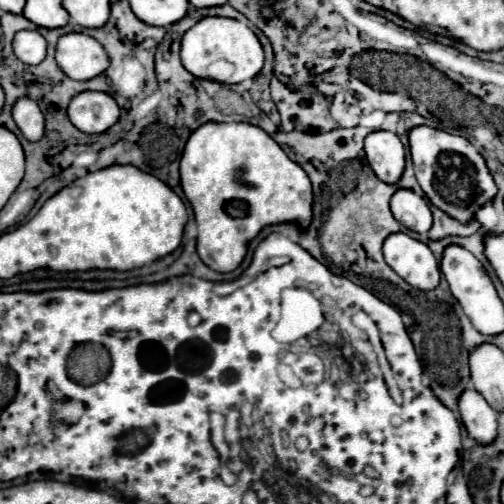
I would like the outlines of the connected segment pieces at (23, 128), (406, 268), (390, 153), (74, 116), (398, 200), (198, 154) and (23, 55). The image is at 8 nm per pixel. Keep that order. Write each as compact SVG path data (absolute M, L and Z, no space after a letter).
M20 98L14 104L12 116L26 140L38 142L44 136L44 116L36 106L36 102L32 102L30 98Z
M396 232L386 238L384 258L388 266L412 288L428 292L440 284L440 268L432 250L404 232Z
M394 132L368 134L364 140L364 150L368 164L382 182L396 184L402 178L406 166L406 152Z
M84 92L72 98L68 106L70 122L86 134L102 134L120 118L120 108L110 94Z
M398 190L390 200L394 218L408 230L424 234L432 226L432 212L428 202L414 190Z
M206 122L196 128L184 148L180 160L182 190L192 204L194 218L198 224L198 254L206 266L216 272L232 272L240 266L246 256L246 246L260 234L264 226L272 224L294 224L304 230L312 222L312 186L308 174L292 162L284 150L258 126L244 122Z
M22 30L14 36L14 54L24 64L40 64L46 58L46 40L36 30Z

